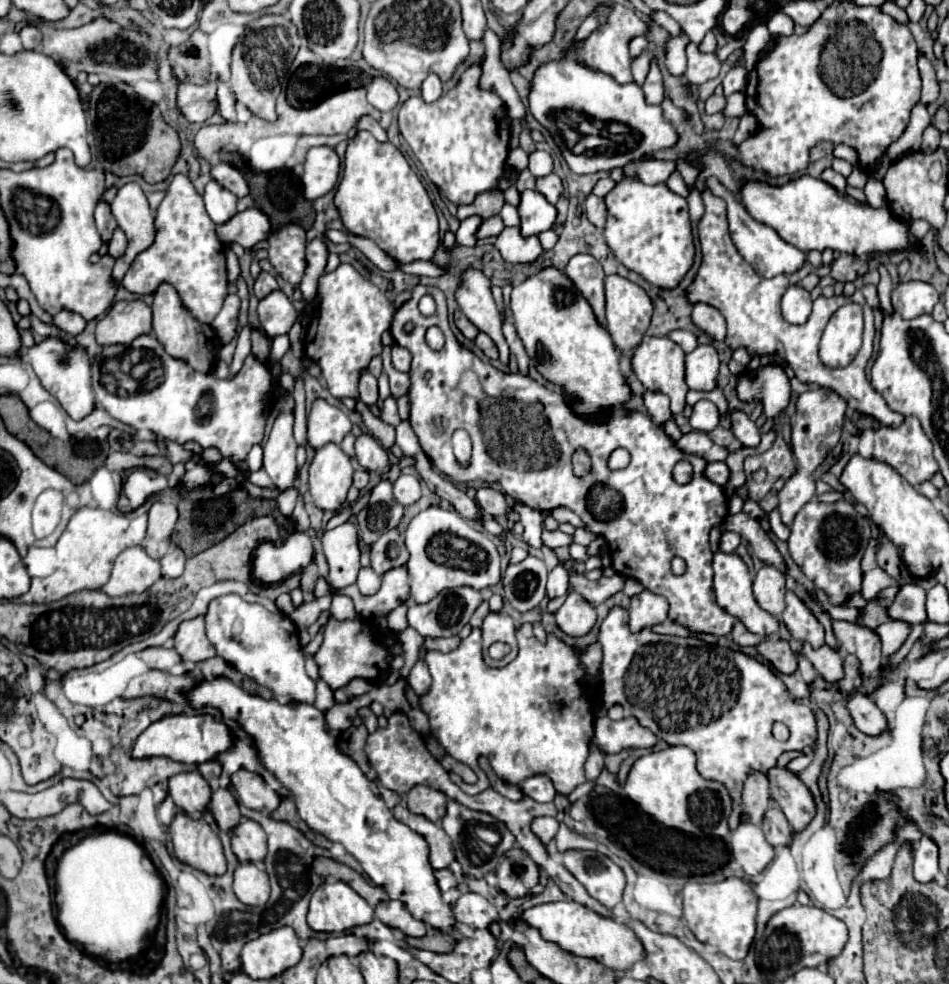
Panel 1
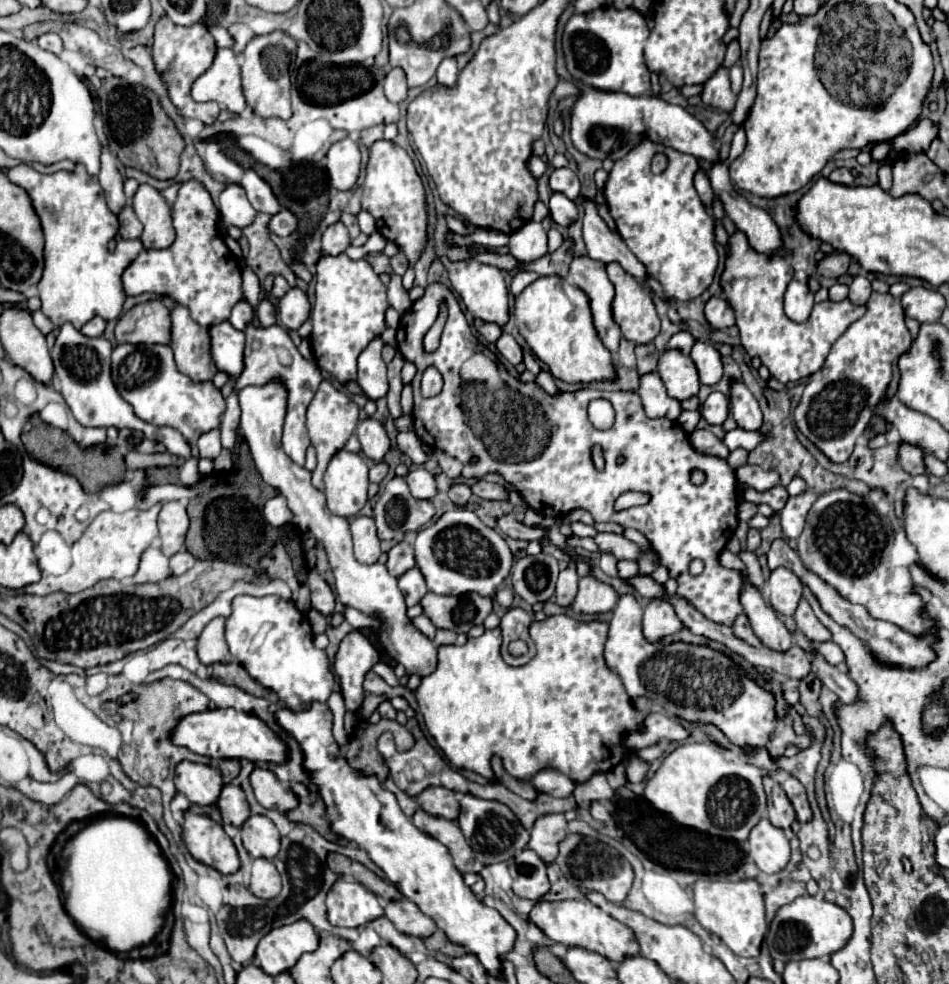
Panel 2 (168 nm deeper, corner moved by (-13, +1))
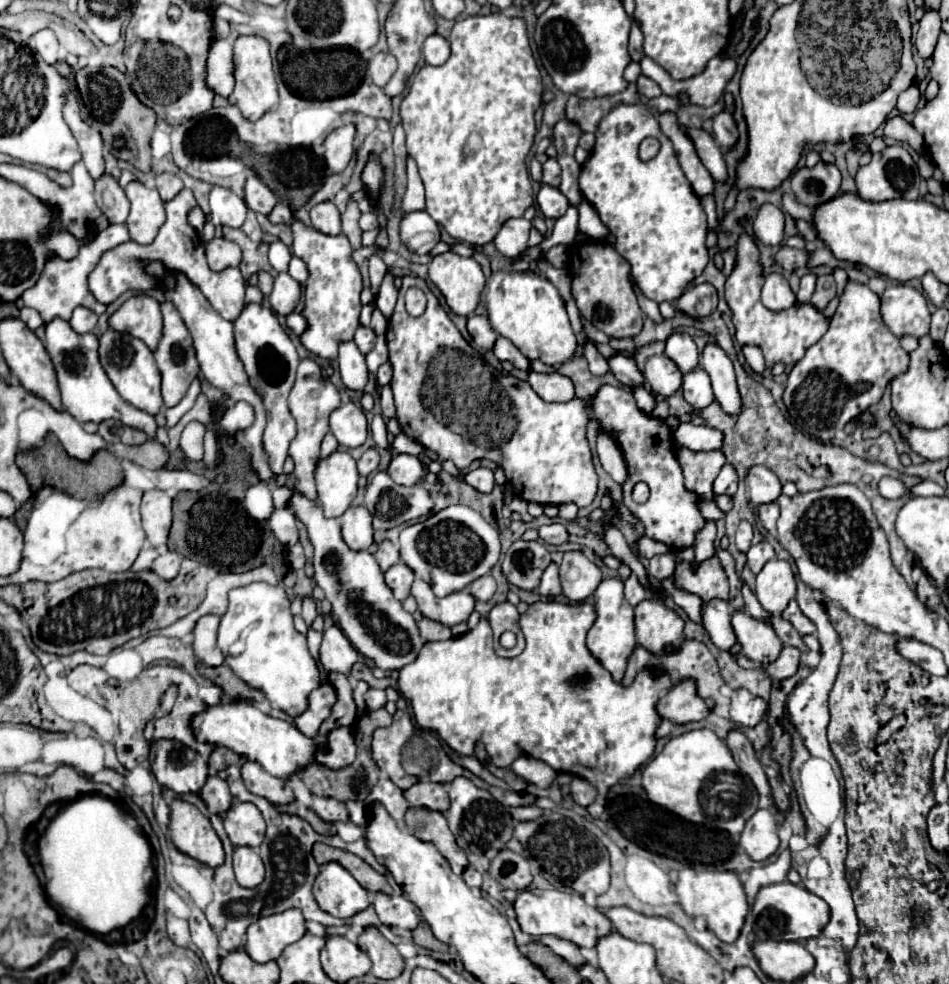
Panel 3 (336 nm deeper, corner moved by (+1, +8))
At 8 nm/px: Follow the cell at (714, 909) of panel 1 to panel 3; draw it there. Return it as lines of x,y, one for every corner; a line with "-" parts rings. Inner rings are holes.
685,868
679,872
679,880
675,884
675,892
679,896
681,908
689,916
703,916
707,920
707,928
723,942
733,942
737,940
745,914
749,910
747,896
743,890
743,884
735,872
697,872
693,868

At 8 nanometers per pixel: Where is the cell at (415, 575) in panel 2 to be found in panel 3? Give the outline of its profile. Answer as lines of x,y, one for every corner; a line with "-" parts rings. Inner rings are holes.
403,562
395,564
393,568
389,568
389,570
385,572
385,582
387,582
389,588
395,592
395,598
397,598
399,602
403,602
403,600
411,594
411,584
413,584
413,580
415,580
413,570
411,570
407,564
403,564

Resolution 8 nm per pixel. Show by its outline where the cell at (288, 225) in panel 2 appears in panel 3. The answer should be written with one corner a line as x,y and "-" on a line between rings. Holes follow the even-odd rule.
279,202
268,215
268,219
272,224
289,224
293,228
293,254
301,258
309,268
303,310
309,328
301,334
301,342
315,356
335,360
337,346
345,340
353,340
353,328
357,328
361,312
359,294
363,290
363,280
357,264
351,258
351,244
343,234
329,236
315,230
313,226
303,224
293,216
291,208
285,202

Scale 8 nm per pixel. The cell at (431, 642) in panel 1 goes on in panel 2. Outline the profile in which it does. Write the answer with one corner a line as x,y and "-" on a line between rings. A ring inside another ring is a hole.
439,629
435,639
433,639
435,647
441,647
441,645
465,645
465,643
467,643
467,635
453,633
453,631
443,631
443,629

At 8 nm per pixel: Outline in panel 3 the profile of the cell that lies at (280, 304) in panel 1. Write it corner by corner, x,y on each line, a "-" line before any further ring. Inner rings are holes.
285,272
279,274
275,278
275,286
273,286
273,292
269,296
273,312
283,314
283,316
291,314
295,310
299,298
301,298
301,284

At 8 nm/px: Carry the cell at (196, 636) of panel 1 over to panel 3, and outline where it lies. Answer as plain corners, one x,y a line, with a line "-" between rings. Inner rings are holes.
203,616
193,630
193,650
195,656
205,662
207,666
221,666
223,664
223,656
221,650
217,648
217,630
219,630
219,616

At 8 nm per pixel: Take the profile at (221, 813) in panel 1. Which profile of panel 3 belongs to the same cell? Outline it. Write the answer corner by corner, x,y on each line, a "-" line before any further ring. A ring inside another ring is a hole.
209,776
207,778
205,786
201,788
201,798
207,804
209,812
219,814
219,816
223,816
233,804
233,796
229,792
229,786
219,776

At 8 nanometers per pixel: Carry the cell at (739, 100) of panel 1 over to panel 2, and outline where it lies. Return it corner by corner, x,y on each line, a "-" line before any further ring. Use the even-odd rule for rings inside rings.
721,67
707,83
705,89
701,93
703,103
711,105
711,107
719,107
723,111
733,111
735,103
737,103
737,95
731,91
729,87
729,79
719,79
719,77
729,77
729,71
725,67

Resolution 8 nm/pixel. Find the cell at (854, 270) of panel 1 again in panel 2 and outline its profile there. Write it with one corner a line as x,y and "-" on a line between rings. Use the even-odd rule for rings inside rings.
847,253
827,255
823,261
819,261
817,275
819,275
819,277
833,277
833,279
839,279
841,275
847,273
851,261
853,261
853,257
847,255

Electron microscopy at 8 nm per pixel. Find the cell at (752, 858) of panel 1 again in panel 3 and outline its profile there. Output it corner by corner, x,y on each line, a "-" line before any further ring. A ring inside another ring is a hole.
757,810
745,824
739,844
757,862
773,856
779,848
777,822
775,822
773,814
769,810

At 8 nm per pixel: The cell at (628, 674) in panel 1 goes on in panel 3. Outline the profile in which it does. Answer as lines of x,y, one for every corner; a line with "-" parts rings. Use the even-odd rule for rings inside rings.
603,578
595,590
595,606
597,620
587,634
587,646
601,660
601,664
613,674
619,682
625,674
627,660
635,650
635,626
633,626
633,606
623,596
623,580
621,578

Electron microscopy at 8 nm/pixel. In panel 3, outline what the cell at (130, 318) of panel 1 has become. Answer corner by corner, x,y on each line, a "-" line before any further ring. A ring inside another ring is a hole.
133,296
109,318
109,326
117,332
131,334
139,340
143,340
149,350
155,352
161,330
163,330
163,316
159,302
151,296

